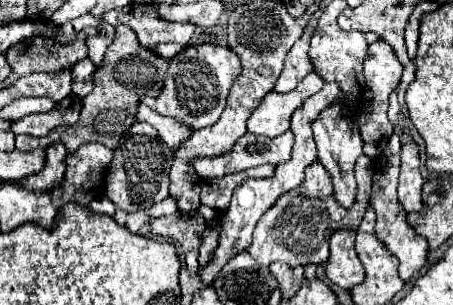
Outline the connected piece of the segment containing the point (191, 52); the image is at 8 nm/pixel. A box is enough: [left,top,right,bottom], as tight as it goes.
[143,44,241,130]

